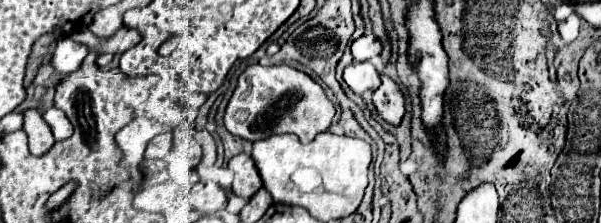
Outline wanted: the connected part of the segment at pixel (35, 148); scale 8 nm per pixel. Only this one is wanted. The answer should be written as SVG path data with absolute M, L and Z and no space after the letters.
M26 109L24 113L24 131L28 135L28 145L30 145L30 151L34 155L42 155L46 153L52 145L54 145L54 137L52 137L52 131L50 127L46 125L46 121L42 119L40 111L38 109Z

